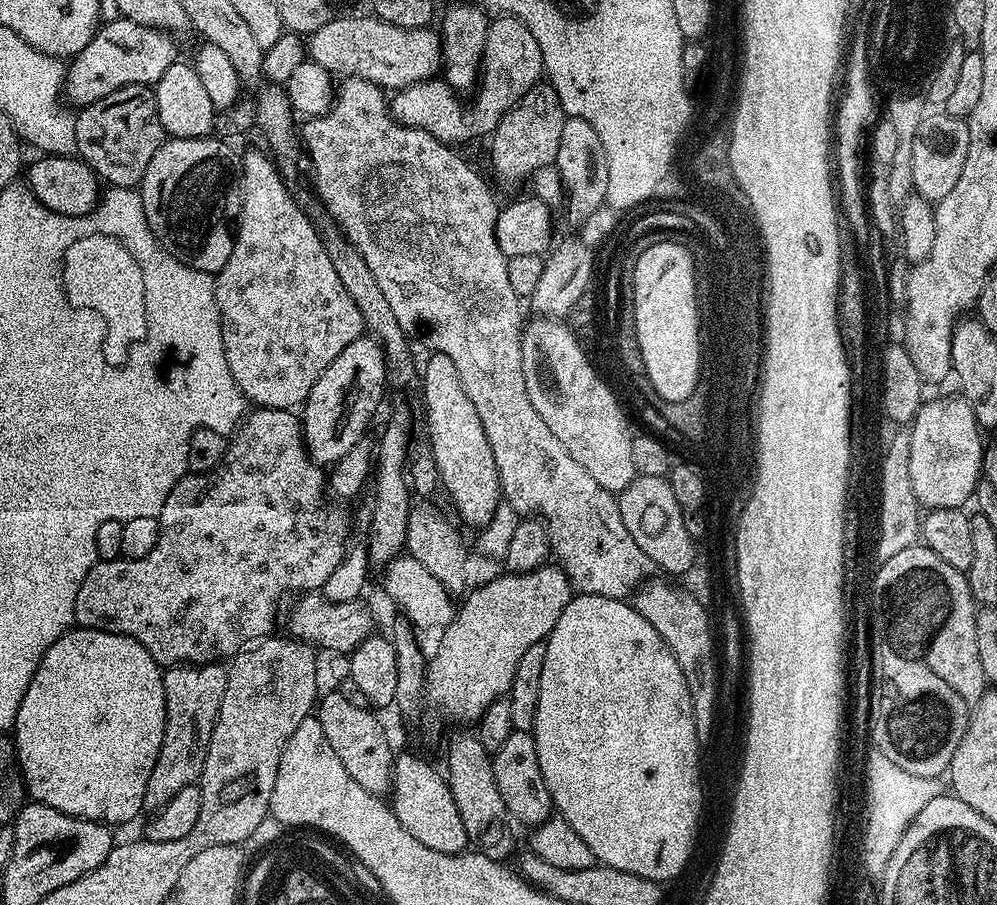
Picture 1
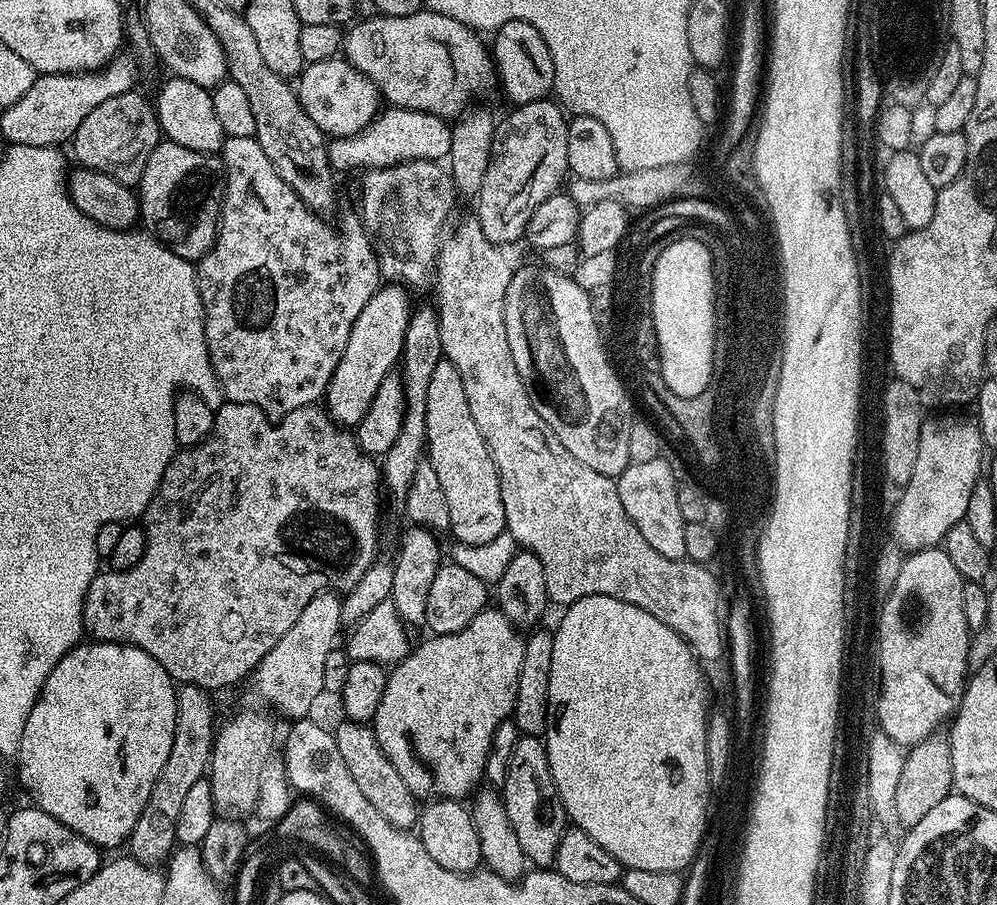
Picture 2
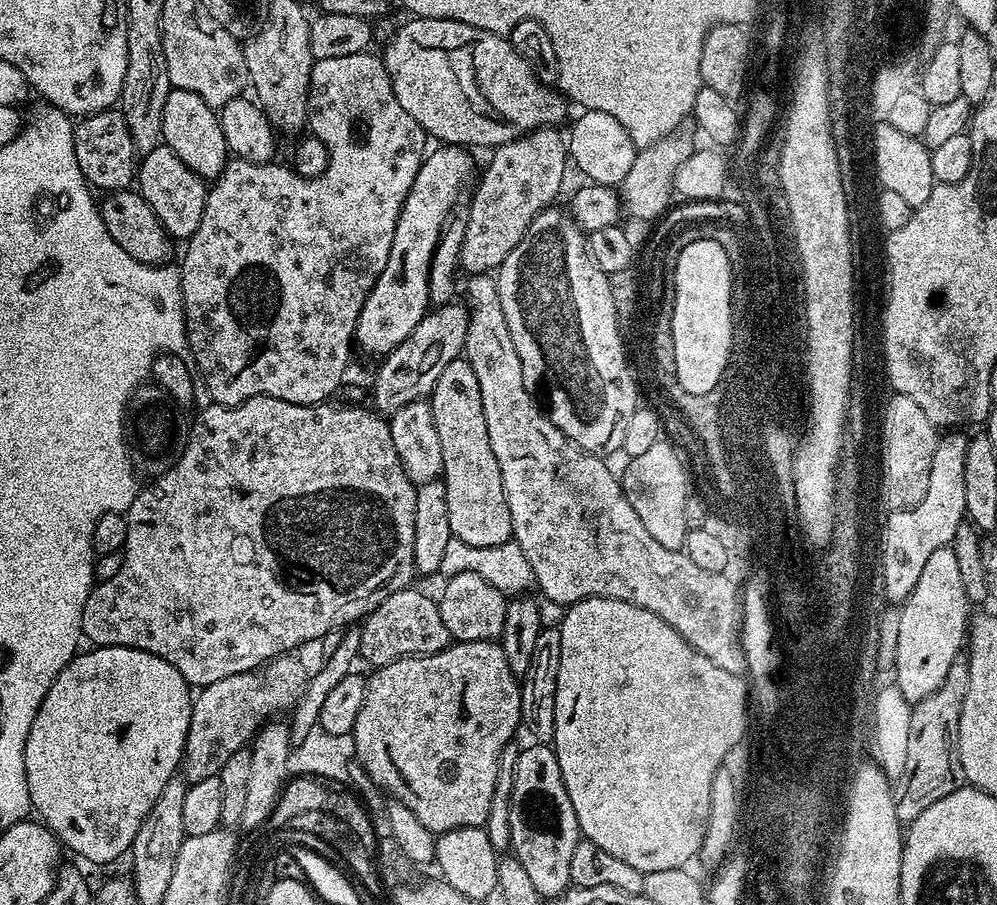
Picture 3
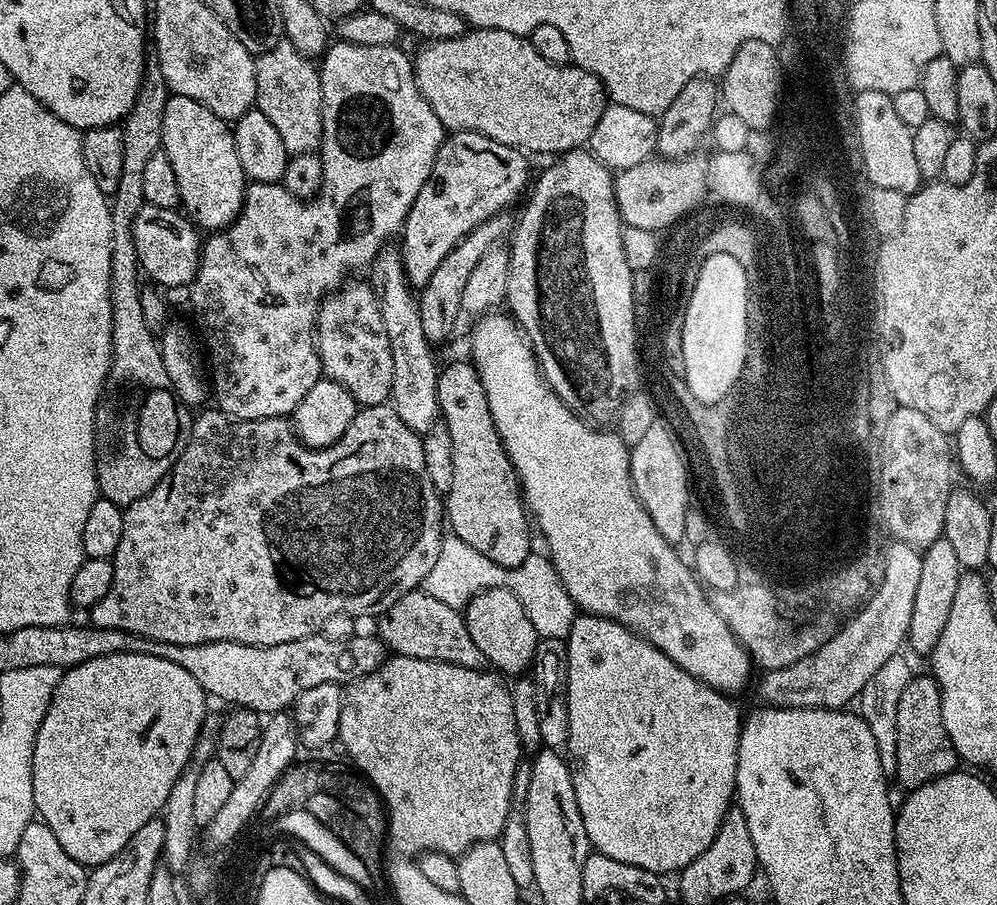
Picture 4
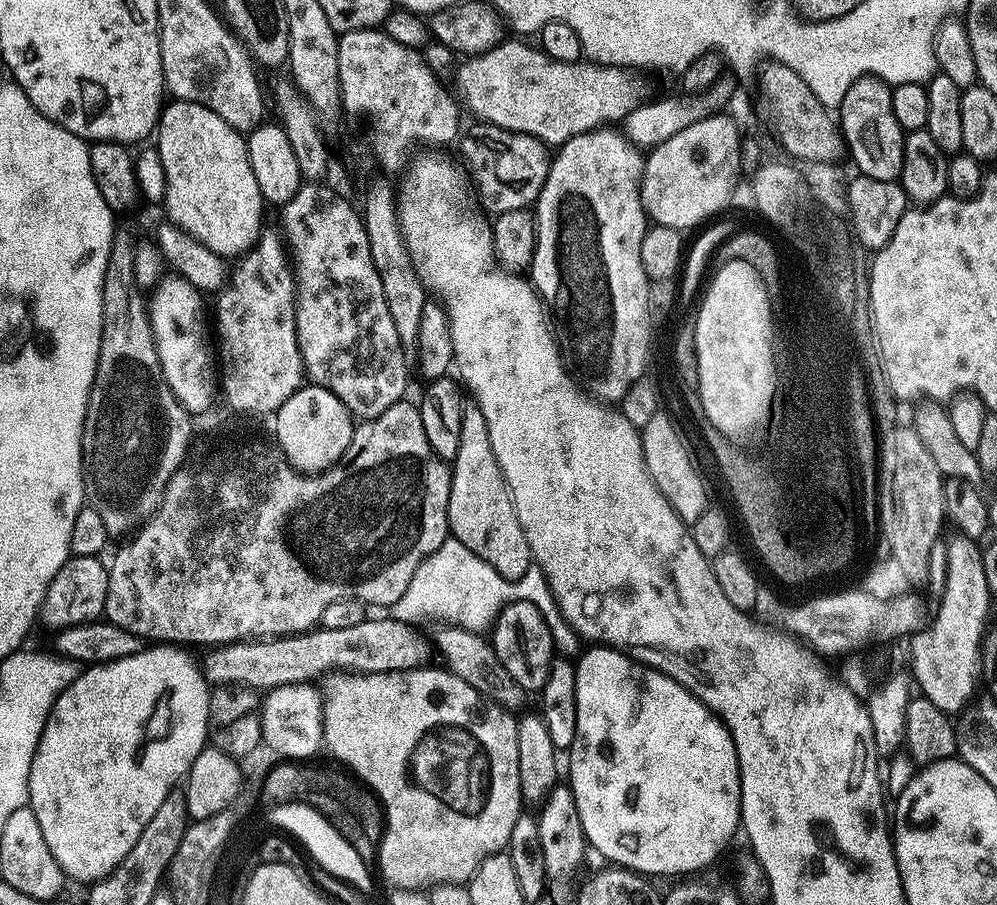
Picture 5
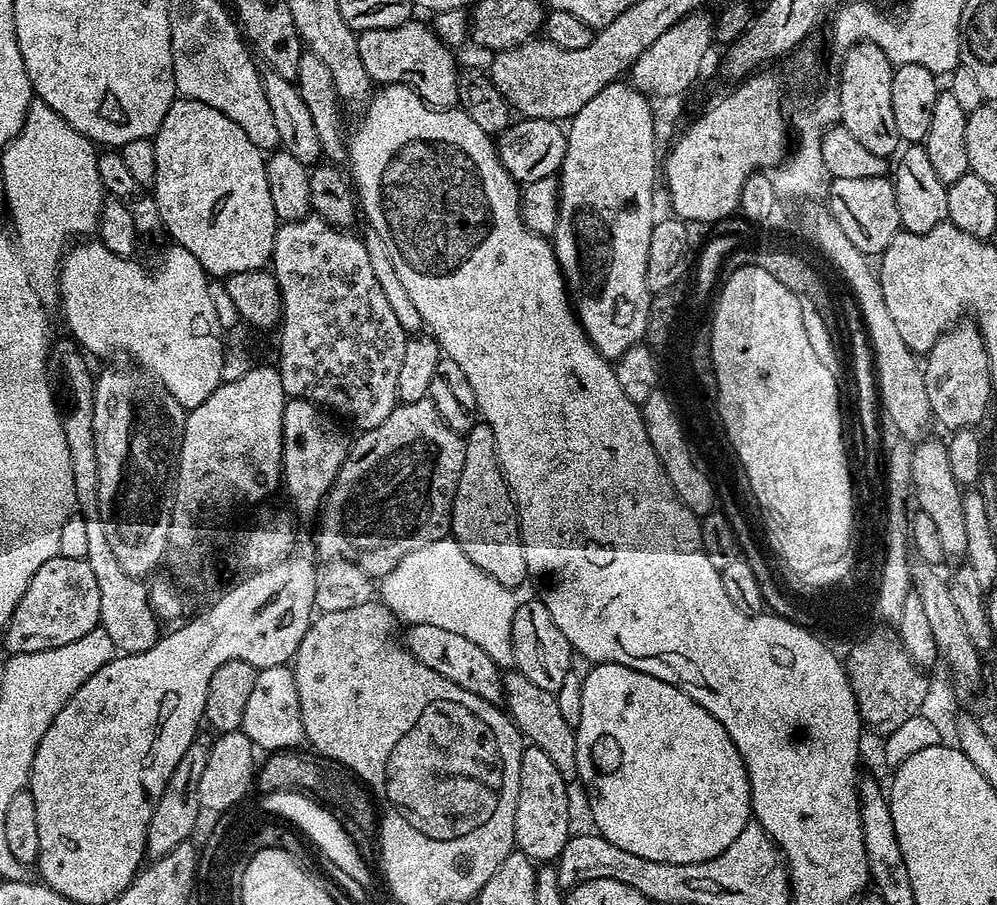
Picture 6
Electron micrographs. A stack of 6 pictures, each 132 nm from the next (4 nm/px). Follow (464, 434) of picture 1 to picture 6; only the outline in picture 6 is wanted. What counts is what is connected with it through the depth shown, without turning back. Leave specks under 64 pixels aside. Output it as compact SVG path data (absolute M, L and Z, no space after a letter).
M477 422L464 436L464 465L452 503L451 535L460 543L462 550L466 550L466 558L470 558L470 562L474 562L478 570L490 574L494 582L502 582L502 586L507 588L516 588L529 579L526 554L520 541L520 520L516 516L516 503L512 500L512 491L504 481L504 472L496 461L494 430L490 430L490 426L483 422Z

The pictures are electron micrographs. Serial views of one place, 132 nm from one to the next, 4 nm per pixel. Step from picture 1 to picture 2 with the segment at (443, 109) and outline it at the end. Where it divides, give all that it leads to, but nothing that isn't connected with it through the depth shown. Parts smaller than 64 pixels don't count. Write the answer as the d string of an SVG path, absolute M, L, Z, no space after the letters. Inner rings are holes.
M508 20L506 26L495 29L492 38L490 51L498 84L504 87L504 96L509 100L509 105L538 102L553 95L556 87L554 58L550 58L550 50L546 50L546 42L542 42L542 34L538 34L533 24L525 20ZM388 106L356 136L337 136L328 140L328 158L333 173L348 172L351 168L371 170L405 164L407 160L444 162L450 154L452 129L449 121L422 110Z

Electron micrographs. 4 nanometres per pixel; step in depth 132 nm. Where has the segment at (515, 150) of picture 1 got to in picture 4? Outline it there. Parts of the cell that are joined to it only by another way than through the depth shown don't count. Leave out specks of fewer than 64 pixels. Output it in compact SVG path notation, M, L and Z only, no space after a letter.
M501 214L479 224L469 236L464 237L456 245L454 250L450 250L450 254L446 254L446 258L442 258L438 270L434 270L434 274L430 274L430 282L426 282L419 291L422 330L426 333L429 344L439 346L443 340L451 338L452 331L456 328L456 320L461 319L462 290L466 290L466 282L470 278L471 272L474 271L474 266L478 266L482 256L499 241L496 240L499 236L506 235L505 237L507 237L509 235L510 220L508 224L506 217L507 215Z

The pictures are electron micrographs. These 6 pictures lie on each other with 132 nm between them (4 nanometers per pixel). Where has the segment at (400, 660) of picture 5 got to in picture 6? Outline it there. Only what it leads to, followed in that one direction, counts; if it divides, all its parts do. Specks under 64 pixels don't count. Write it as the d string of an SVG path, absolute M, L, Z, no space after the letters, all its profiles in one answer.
M409 624L406 631L408 633L403 633L402 643L410 655L422 662L422 666L430 666L434 674L450 678L454 686L462 686L462 690L470 690L470 694L478 694L478 698L486 702L497 706L504 704L504 672L494 662L494 658L482 650L482 646L453 634L451 630L441 630L439 626Z

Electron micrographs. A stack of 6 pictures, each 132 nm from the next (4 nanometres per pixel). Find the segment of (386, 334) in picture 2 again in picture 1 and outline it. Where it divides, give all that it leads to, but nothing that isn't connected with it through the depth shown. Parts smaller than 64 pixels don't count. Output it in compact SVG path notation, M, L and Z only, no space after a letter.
M367 334L350 342L350 346L346 346L346 350L342 350L342 354L338 354L338 358L334 358L334 362L326 366L326 370L322 370L318 382L314 382L310 394L302 405L304 444L308 447L308 456L315 464L321 466L337 464L346 454L350 454L350 450L354 450L359 440L365 439L367 432L364 431L367 430L368 423L375 418L376 411L384 400L384 387L389 387L389 384L388 364L384 361L380 344Z

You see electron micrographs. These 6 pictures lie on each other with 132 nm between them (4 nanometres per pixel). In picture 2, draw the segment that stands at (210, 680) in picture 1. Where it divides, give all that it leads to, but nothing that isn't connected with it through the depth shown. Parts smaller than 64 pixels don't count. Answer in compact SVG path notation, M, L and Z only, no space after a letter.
M193 684L183 685L179 689L174 746L170 746L170 758L166 758L166 766L162 766L162 774L158 774L158 782L154 782L154 790L150 798L146 798L146 806L142 806L142 814L138 814L138 822L134 822L134 830L126 841L127 851L138 862L163 865L177 847L176 823L182 802L186 802L190 786L205 779L206 769L212 759L214 727L212 728L212 700L208 696L211 696L209 689Z

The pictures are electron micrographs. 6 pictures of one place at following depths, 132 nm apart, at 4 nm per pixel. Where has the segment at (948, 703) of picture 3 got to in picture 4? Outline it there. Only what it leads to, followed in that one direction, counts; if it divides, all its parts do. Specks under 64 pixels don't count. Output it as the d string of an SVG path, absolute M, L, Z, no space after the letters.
M915 675L902 690L895 729L898 730L898 762L894 776L902 788L921 788L957 767L958 757L942 722L941 692L934 676Z

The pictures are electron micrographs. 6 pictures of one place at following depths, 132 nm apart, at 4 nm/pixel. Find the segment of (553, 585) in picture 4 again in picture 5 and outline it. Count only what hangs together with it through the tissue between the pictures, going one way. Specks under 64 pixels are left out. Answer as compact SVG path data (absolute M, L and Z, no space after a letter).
M454 538L444 540L442 546L438 546L438 550L427 556L418 570L414 570L414 578L410 578L406 594L402 594L398 602L390 605L390 616L394 620L409 622L444 620L440 622L454 628L463 628L467 632L484 634L495 625L500 611L516 600L529 600L531 604L538 606L542 618L546 618L548 623L555 651L561 657L579 657L582 651L581 637L577 636L560 613L560 607L540 568L528 568L520 580L507 580L502 578L502 574L498 574L498 570L494 570L494 566L482 562L482 558L474 554L474 550L462 546L462 542Z

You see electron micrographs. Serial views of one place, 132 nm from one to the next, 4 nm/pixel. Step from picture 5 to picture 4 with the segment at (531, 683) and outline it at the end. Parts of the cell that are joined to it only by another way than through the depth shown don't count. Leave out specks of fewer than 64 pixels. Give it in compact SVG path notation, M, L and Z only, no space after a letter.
M488 588L479 592L463 609L462 615L466 630L470 630L470 638L474 638L478 650L482 650L485 661L493 669L499 670L505 677L516 678L533 667L538 637L522 602L510 589Z

